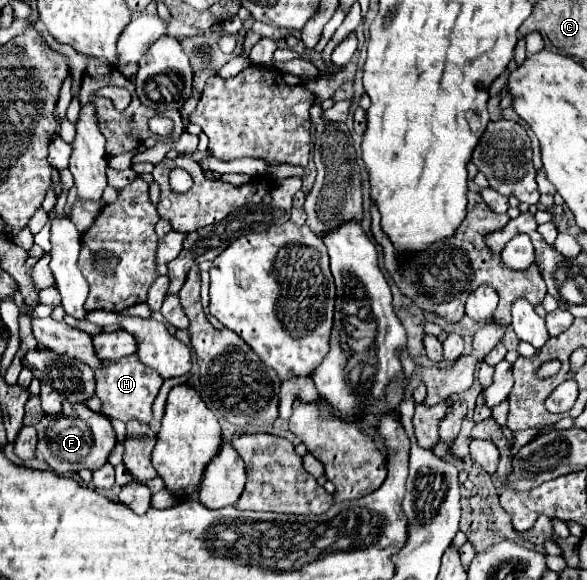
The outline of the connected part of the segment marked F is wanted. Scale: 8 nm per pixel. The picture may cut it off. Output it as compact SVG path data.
M66 404L58 416L44 416L38 424L38 454L58 474L80 472L82 468L98 470L108 462L108 456L116 448L118 440L110 420L98 412L92 412L86 404Z

